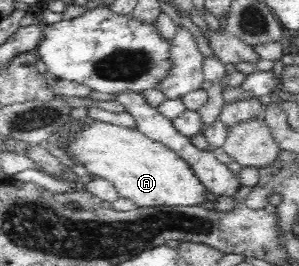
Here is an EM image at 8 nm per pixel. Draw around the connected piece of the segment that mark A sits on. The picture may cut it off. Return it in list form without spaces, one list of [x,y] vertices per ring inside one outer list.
[[[94,122],[73,135],[68,150],[86,167],[90,176],[104,179],[137,207],[201,206],[207,187],[196,177],[192,166],[175,151],[146,137],[140,130]]]

